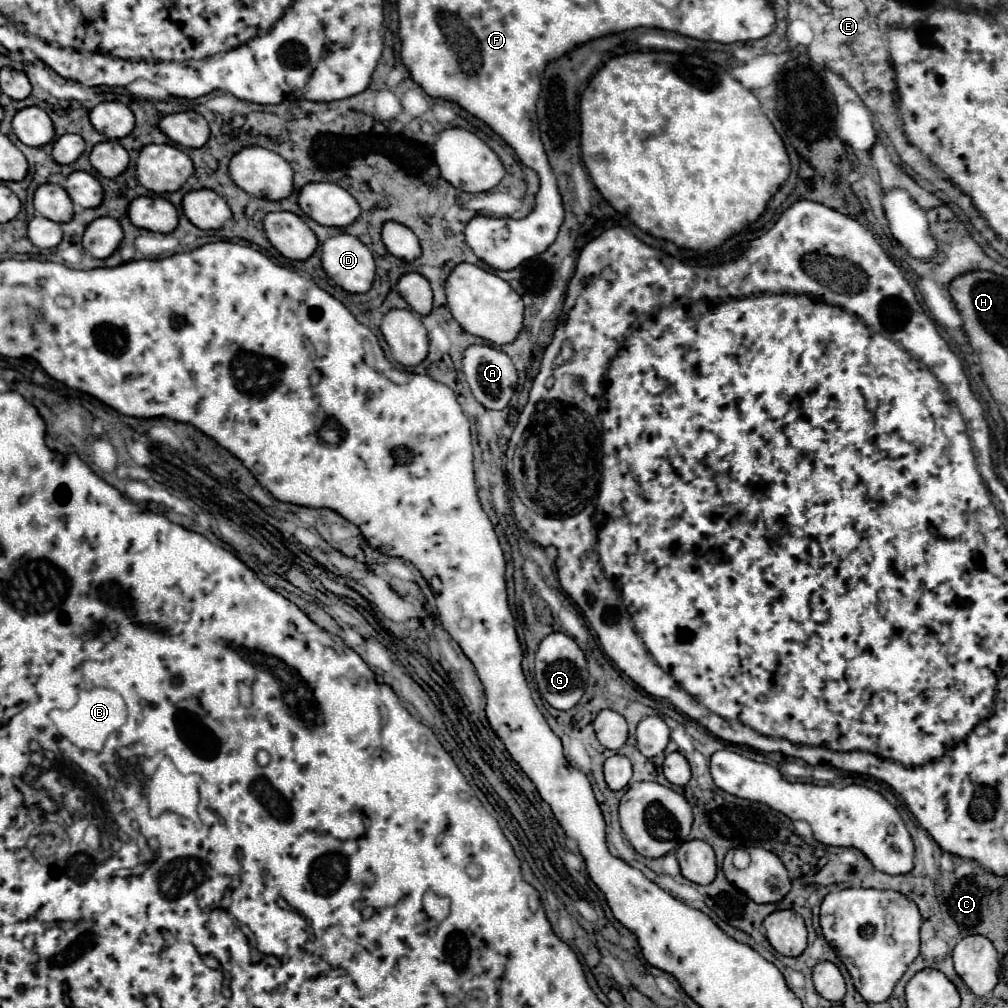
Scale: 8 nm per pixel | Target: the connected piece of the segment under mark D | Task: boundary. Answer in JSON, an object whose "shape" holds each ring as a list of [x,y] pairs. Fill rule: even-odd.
{"shape":[[[340,233],[326,239],[320,247],[322,267],[328,277],[350,293],[366,293],[374,281],[374,257],[354,235]]]}

